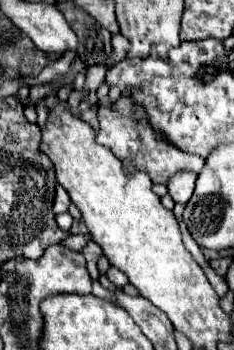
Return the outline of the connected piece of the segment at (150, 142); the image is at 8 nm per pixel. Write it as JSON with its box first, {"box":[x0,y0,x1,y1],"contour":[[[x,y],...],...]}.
{"box":[96,94,204,184],"contour":[[[122,94],[120,100],[114,106],[110,106],[108,98],[104,98],[100,108],[98,108],[98,118],[100,118],[100,132],[96,136],[96,142],[102,144],[102,146],[108,146],[114,152],[114,156],[118,156],[118,158],[122,158],[126,162],[128,162],[128,158],[134,160],[136,168],[142,170],[142,172],[148,170],[148,176],[156,184],[166,184],[168,178],[172,174],[176,174],[178,170],[200,172],[202,166],[204,166],[204,158],[202,156],[184,154],[182,150],[176,150],[164,138],[154,134],[152,126],[146,120],[144,108],[136,106],[134,100],[128,94]]]}

